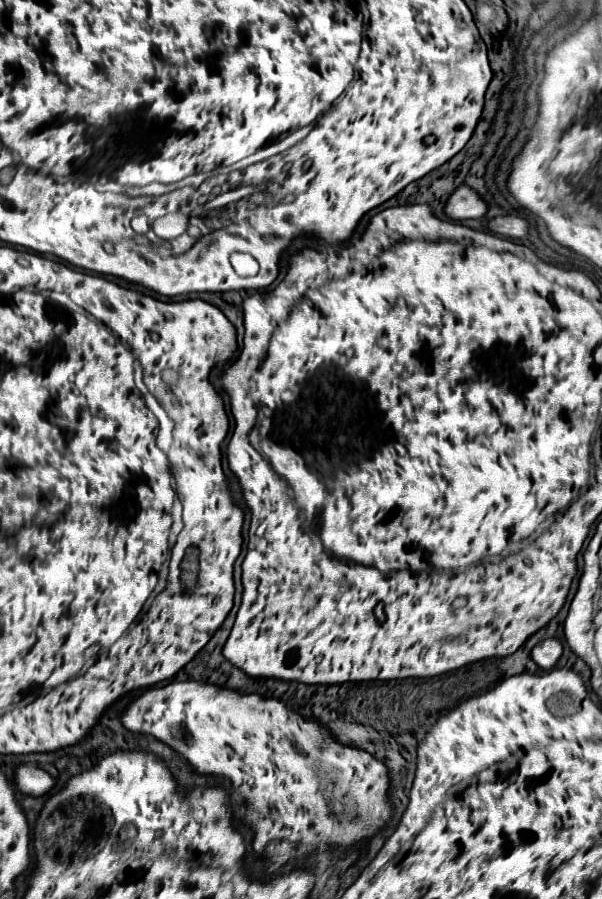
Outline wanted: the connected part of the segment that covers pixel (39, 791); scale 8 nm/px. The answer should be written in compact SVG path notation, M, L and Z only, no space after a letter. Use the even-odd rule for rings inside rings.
M18 766L16 768L16 778L14 778L14 786L24 792L24 794L30 794L30 796L46 796L54 786L56 786L56 780L40 770L40 768L34 768L34 766Z

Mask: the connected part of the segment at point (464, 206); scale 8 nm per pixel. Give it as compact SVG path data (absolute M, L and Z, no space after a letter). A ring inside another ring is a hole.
M460 186L454 190L454 194L448 198L448 204L444 212L452 220L470 220L470 218L482 218L486 214L486 202L478 196L476 190L470 186Z

